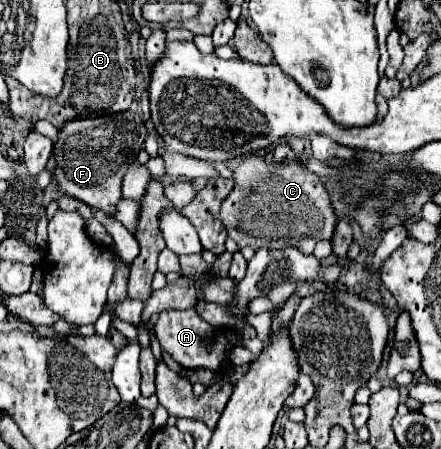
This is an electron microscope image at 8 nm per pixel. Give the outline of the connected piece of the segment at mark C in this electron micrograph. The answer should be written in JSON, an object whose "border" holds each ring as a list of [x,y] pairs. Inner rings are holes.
{"border":[[[250,154],[244,156],[242,162],[234,168],[234,190],[230,196],[222,202],[222,222],[234,240],[242,249],[245,246],[268,248],[268,250],[282,250],[288,246],[298,248],[302,254],[312,254],[318,240],[330,240],[334,232],[334,208],[330,204],[328,192],[322,184],[322,180],[316,174],[310,174],[304,166],[296,162],[284,162],[284,164],[268,164],[264,158]]]}

